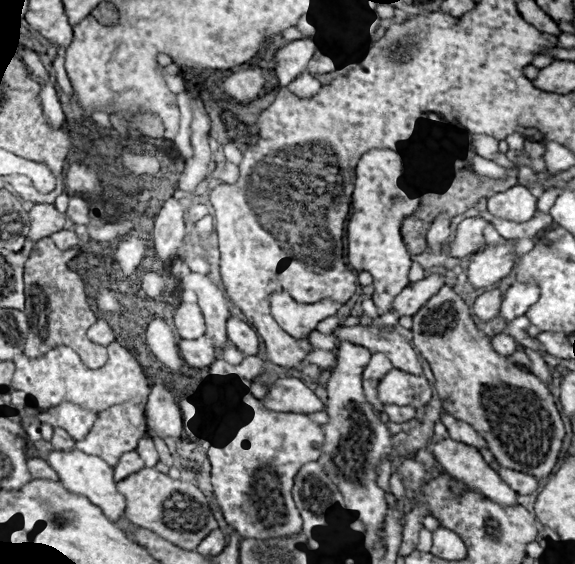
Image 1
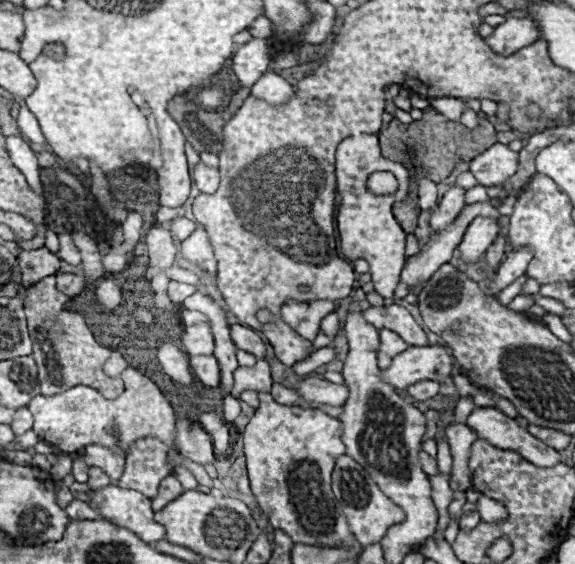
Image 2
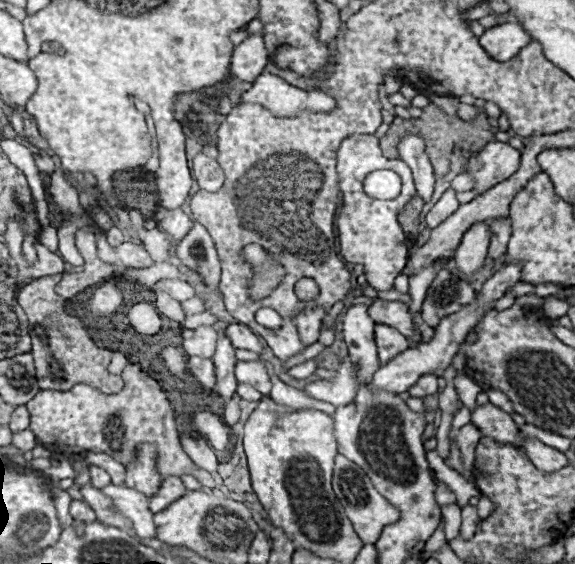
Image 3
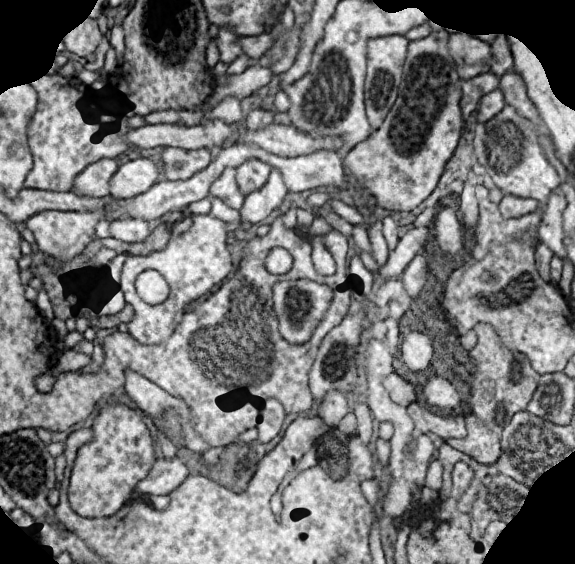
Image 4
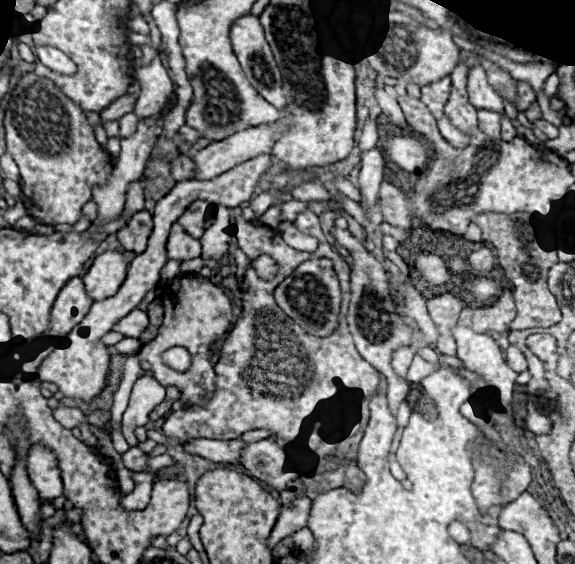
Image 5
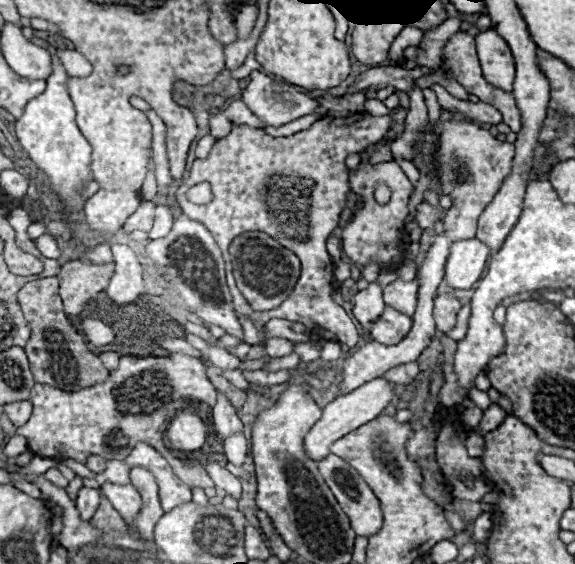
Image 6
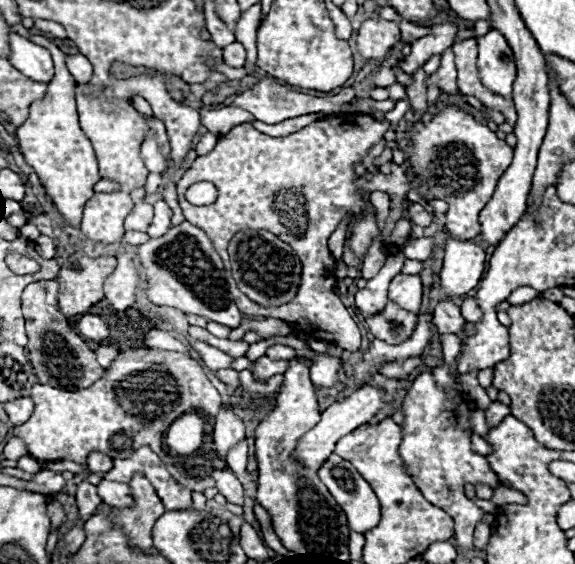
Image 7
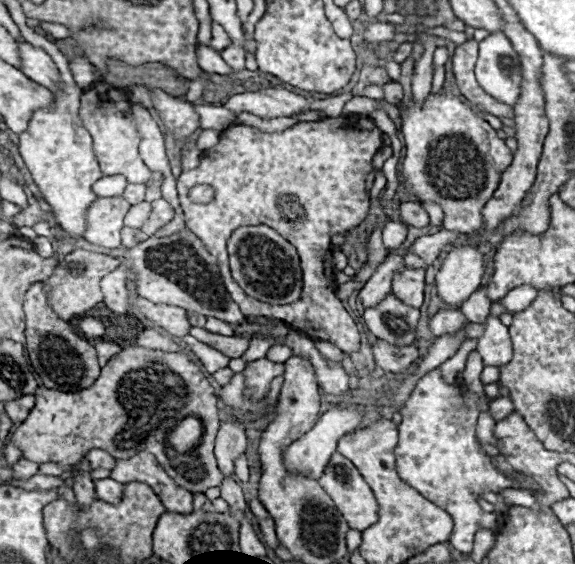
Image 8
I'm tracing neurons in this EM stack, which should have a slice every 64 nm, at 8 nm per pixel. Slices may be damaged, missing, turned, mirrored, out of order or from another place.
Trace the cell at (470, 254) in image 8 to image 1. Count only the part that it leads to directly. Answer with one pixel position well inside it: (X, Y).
(490, 266)

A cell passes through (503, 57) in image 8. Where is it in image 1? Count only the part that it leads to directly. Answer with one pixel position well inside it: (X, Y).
(563, 77)

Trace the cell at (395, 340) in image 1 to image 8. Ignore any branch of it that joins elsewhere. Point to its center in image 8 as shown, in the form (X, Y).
(408, 284)

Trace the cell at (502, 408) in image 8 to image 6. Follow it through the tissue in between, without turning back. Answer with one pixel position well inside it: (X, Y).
(493, 417)

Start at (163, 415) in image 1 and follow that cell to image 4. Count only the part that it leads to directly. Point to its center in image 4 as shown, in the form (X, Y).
(469, 207)

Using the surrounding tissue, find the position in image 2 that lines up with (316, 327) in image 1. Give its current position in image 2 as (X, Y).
(324, 321)

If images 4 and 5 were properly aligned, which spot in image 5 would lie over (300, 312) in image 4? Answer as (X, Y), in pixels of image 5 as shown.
(314, 300)

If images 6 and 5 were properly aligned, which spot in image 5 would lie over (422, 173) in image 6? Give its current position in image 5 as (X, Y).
(137, 367)

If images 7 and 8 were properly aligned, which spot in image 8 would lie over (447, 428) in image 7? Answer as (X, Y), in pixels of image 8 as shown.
(447, 428)

